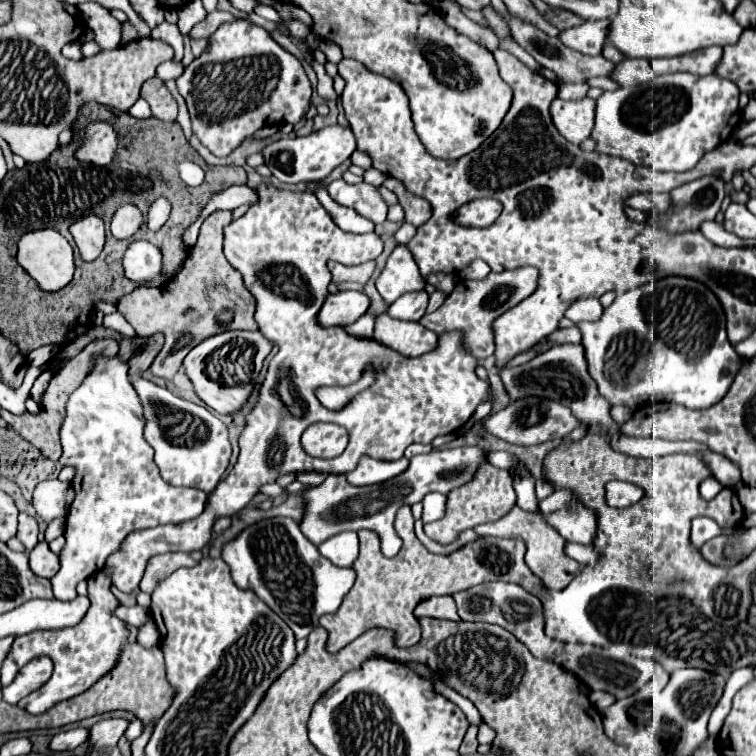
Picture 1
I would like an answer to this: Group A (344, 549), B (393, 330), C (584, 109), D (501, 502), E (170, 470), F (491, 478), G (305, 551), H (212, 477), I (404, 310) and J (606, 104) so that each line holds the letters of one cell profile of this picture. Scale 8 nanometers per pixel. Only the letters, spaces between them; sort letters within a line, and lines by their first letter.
A
B
C
D F
E H
G
I
J

